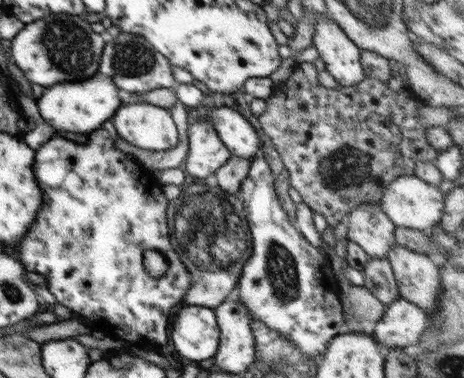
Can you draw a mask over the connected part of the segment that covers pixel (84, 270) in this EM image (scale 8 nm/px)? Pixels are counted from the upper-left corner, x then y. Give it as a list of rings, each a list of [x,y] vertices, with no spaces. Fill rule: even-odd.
[[[105,121],[103,127],[87,136],[87,143],[75,143],[54,135],[35,152],[33,173],[43,202],[36,221],[17,249],[20,262],[26,271],[43,275],[57,303],[65,305],[91,327],[109,325],[115,329],[118,338],[149,350],[153,349],[151,343],[165,347],[169,337],[169,313],[183,301],[191,286],[190,273],[171,246],[167,226],[168,201],[161,187],[157,189],[152,171],[115,147],[114,139],[118,133],[111,121]],[[149,249],[161,252],[169,263],[161,277],[151,277],[143,265],[143,251]]]

